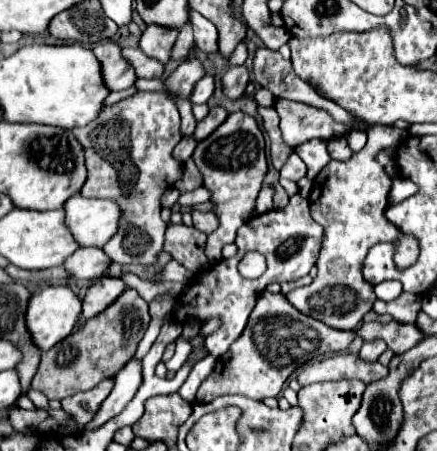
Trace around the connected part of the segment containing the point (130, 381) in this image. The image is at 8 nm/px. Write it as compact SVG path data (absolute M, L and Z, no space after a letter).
M130 358L124 364L124 368L116 374L114 390L102 402L100 410L96 412L94 422L90 426L86 426L86 428L98 428L100 424L104 424L106 420L110 420L112 416L120 414L124 410L124 406L134 398L134 394L138 392L140 384L142 384L142 360Z

